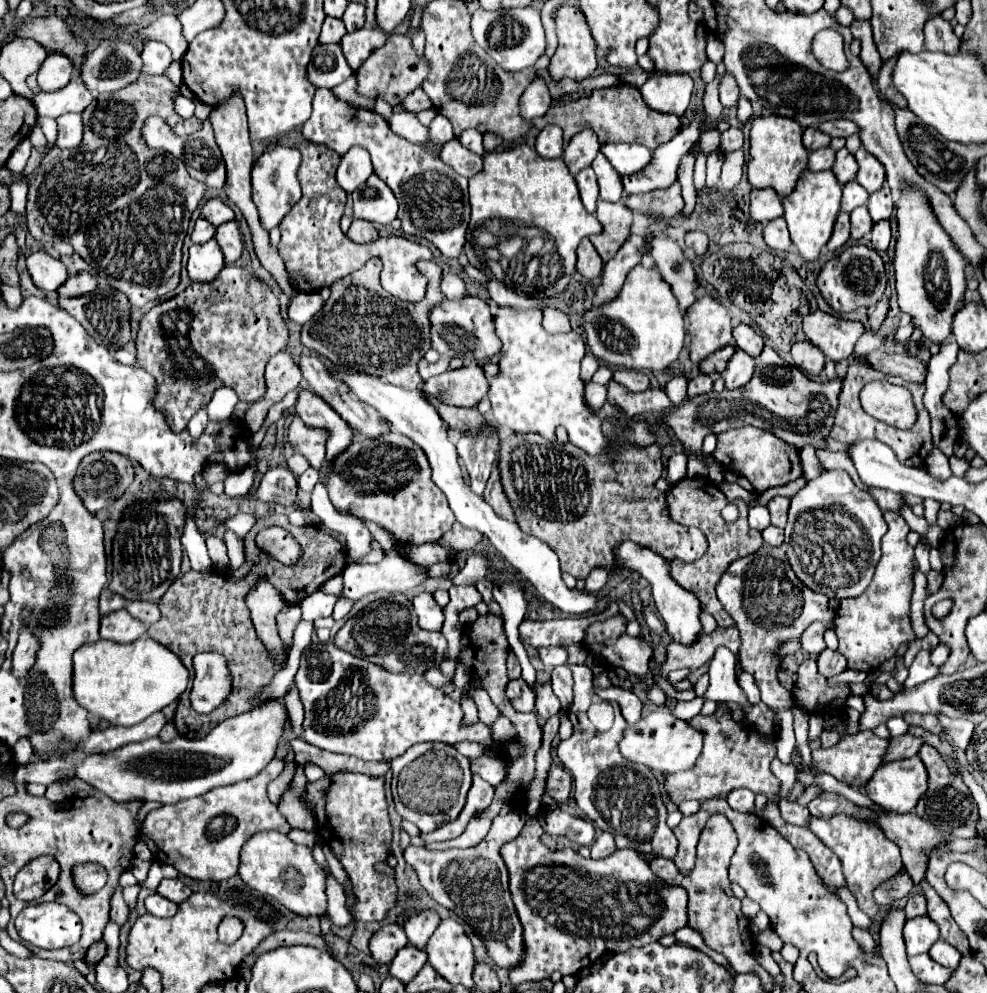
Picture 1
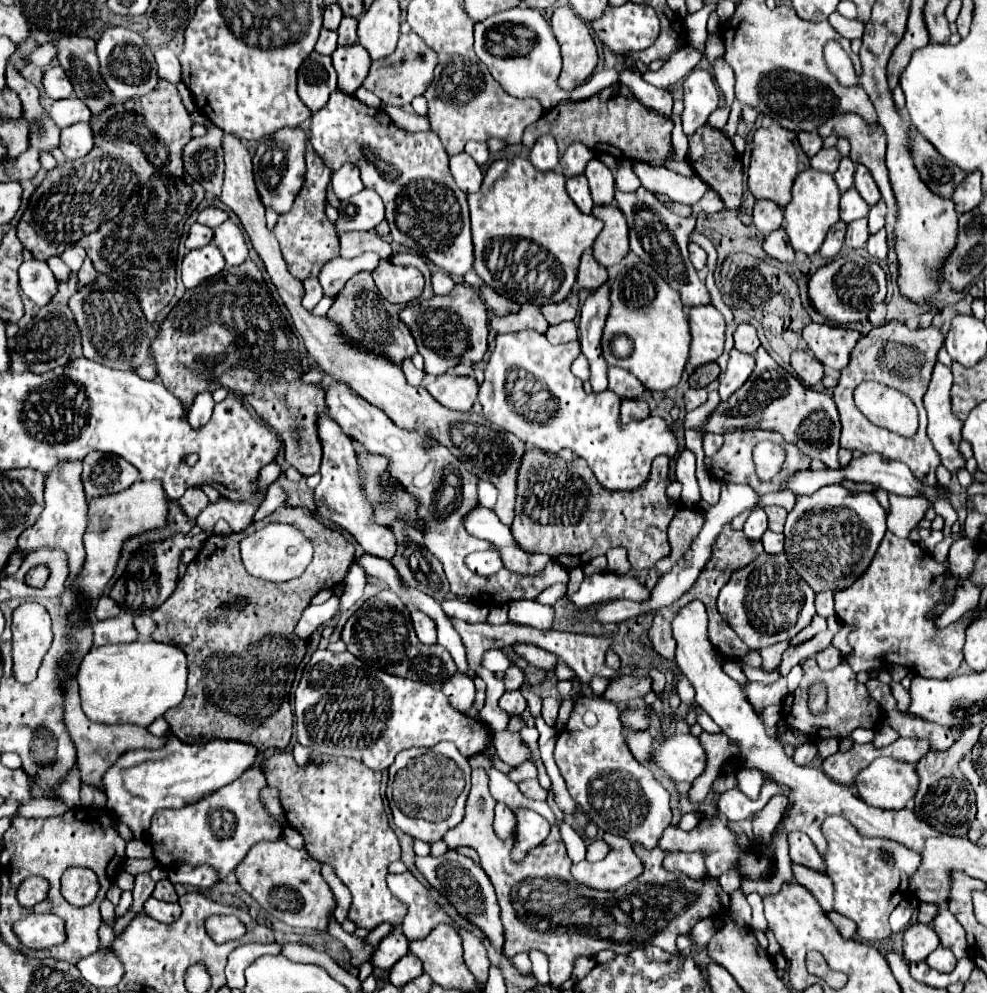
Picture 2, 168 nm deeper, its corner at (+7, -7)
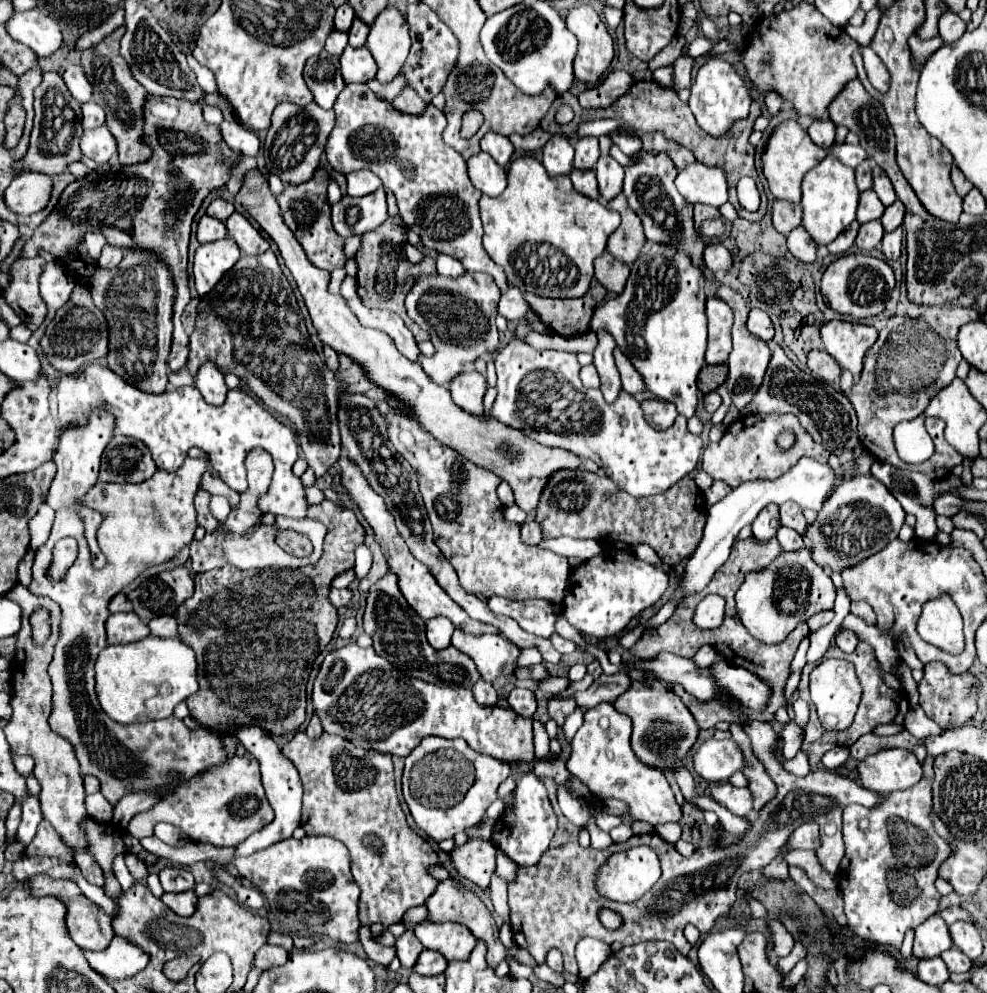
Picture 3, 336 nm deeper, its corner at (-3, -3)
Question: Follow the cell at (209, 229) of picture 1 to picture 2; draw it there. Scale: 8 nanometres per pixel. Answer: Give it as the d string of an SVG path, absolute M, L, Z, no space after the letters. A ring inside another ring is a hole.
M195 223L195 225L191 227L191 233L189 233L187 241L185 241L185 247L187 247L187 249L199 249L199 247L209 245L211 239L213 239L213 229Z

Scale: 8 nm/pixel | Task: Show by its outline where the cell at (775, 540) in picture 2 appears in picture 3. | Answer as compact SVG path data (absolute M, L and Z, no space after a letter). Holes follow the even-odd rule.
M779 527L777 541L779 541L779 545L781 545L783 551L795 551L795 549L803 547L803 537L797 531L787 529L787 527Z

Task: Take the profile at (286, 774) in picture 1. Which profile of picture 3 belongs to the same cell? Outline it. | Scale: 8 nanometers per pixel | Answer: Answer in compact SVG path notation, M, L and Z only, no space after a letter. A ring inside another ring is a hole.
M295 733L281 751L291 759L303 781L301 827L307 835L325 835L349 849L351 873L361 889L361 925L399 923L409 907L423 905L437 883L427 875L427 867L439 863L439 859L405 821L395 793L391 757L363 751L347 739L327 733L317 741L311 741L305 733Z

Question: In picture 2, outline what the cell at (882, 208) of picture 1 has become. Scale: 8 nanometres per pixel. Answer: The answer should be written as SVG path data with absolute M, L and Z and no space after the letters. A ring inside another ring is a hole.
M883 199L877 205L871 207L869 217L867 217L871 233L877 233L877 231L881 231L885 227L885 213L887 213L887 209L885 209L885 201Z

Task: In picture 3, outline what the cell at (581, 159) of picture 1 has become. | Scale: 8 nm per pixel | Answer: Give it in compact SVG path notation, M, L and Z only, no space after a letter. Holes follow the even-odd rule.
M581 137L575 145L575 169L595 169L599 159L599 139L597 137Z

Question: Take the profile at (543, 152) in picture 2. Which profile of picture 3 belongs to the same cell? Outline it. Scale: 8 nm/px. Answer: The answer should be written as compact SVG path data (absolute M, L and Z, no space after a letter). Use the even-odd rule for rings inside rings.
M553 135L543 145L543 165L551 177L567 175L573 169L573 145L561 135Z

